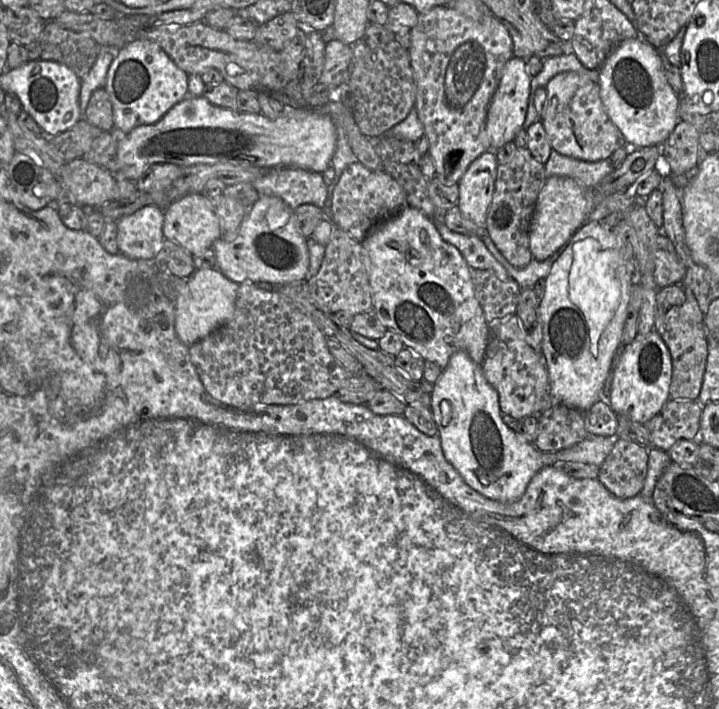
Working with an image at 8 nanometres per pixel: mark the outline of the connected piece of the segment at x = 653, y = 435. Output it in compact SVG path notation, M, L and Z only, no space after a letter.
M669 399L657 415L644 424L652 448L667 452L678 440L696 440L702 410L697 400Z

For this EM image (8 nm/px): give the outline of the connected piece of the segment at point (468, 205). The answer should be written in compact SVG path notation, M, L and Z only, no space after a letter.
M487 151L470 164L457 183L457 207L466 219L478 227L485 227L487 211L495 190L498 165L496 151Z

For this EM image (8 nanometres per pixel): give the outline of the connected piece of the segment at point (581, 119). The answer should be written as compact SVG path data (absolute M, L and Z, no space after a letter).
M563 72L554 76L545 89L545 110L539 120L552 149L563 156L588 162L608 160L619 146L618 130L605 111L599 84L576 72Z

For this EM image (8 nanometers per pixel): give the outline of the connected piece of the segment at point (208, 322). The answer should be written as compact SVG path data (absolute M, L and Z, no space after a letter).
M218 268L196 269L175 303L175 331L187 346L203 339L229 321L236 307L239 284L227 278Z

